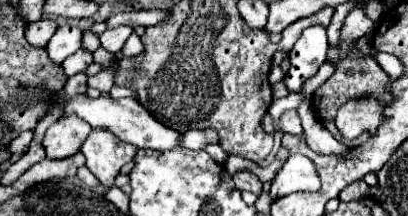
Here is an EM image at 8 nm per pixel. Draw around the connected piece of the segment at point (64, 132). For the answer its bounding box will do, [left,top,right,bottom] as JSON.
[44,115,92,159]

